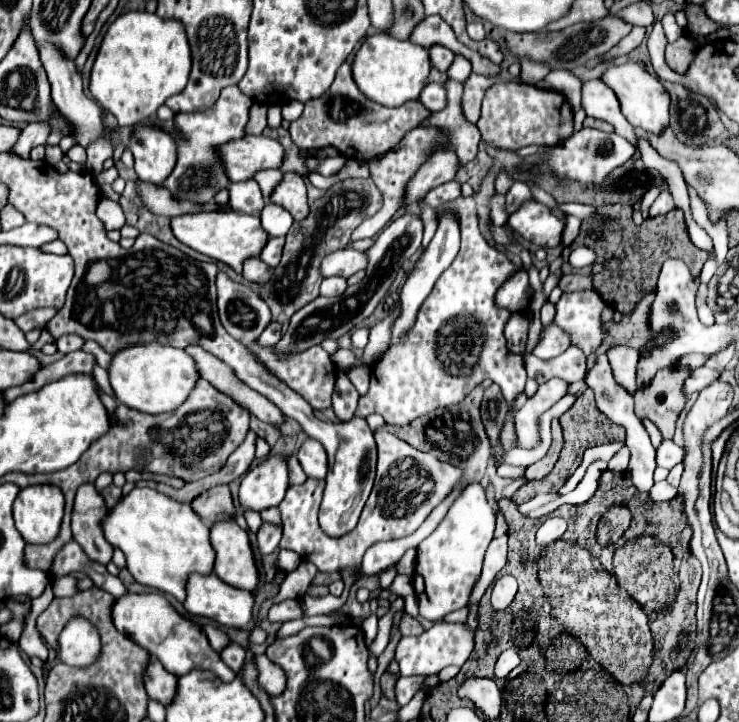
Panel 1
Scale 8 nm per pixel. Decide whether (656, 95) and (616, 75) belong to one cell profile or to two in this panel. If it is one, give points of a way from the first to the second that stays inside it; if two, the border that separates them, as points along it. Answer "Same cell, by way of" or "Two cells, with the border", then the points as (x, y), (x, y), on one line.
Same cell, by way of (636, 76)

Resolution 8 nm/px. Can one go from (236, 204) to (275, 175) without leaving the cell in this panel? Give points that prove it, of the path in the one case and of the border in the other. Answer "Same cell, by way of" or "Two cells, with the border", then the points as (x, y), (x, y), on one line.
Two cells, with the border (253, 179), (257, 181), (257, 184), (260, 186), (261, 192), (263, 193), (264, 199), (266, 199)

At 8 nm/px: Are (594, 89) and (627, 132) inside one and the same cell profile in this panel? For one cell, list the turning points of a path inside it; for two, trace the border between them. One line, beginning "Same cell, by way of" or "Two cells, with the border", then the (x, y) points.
Same cell, by way of (609, 114)

